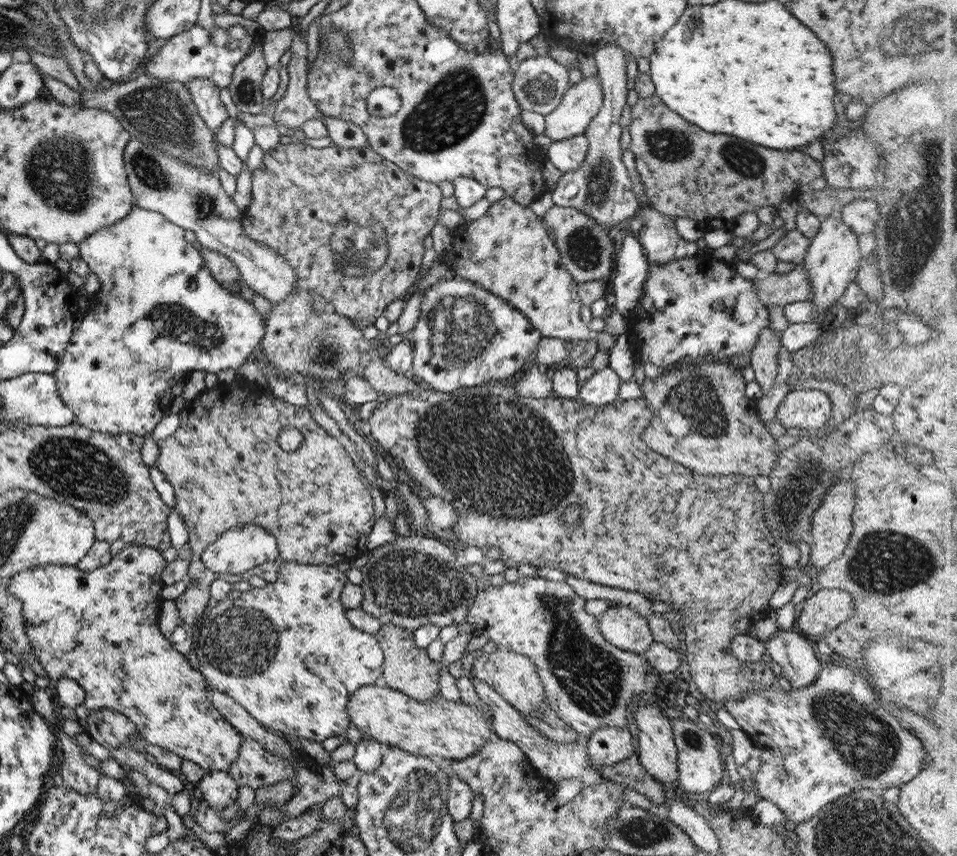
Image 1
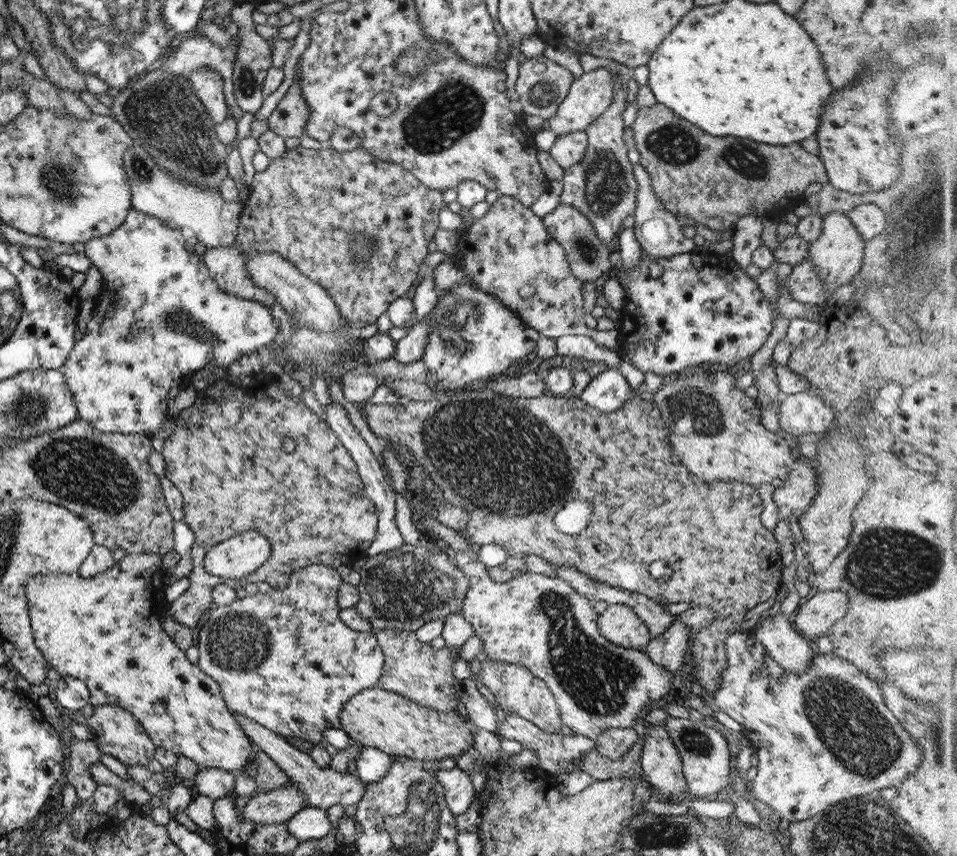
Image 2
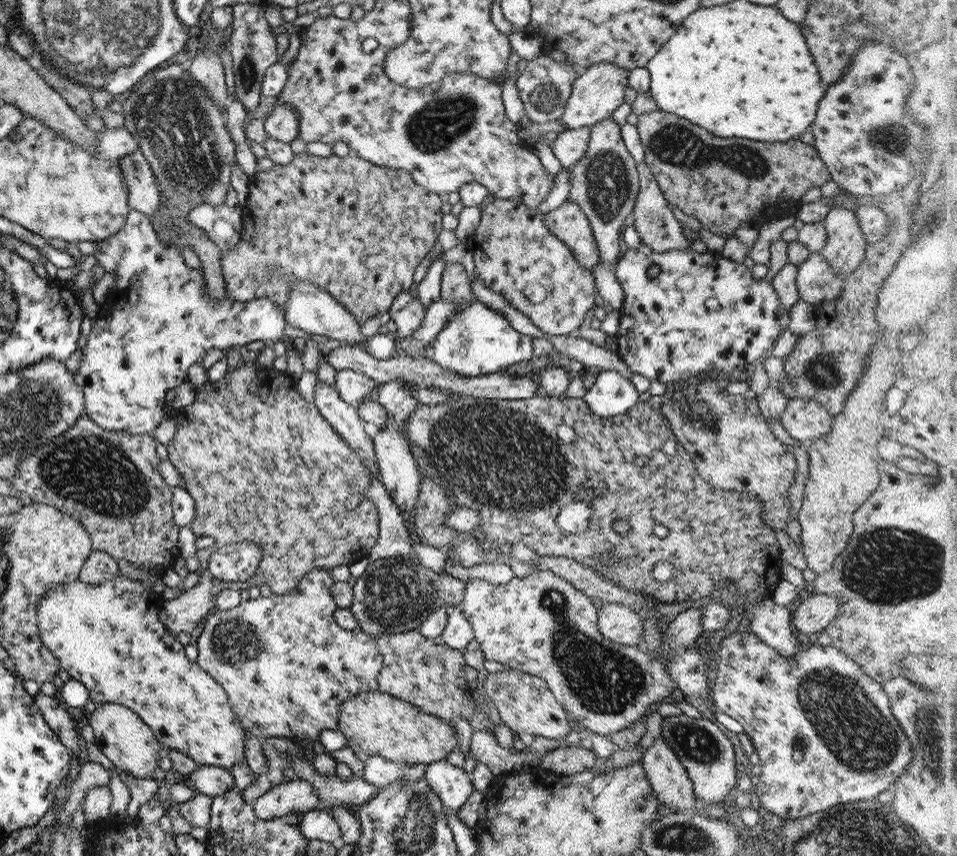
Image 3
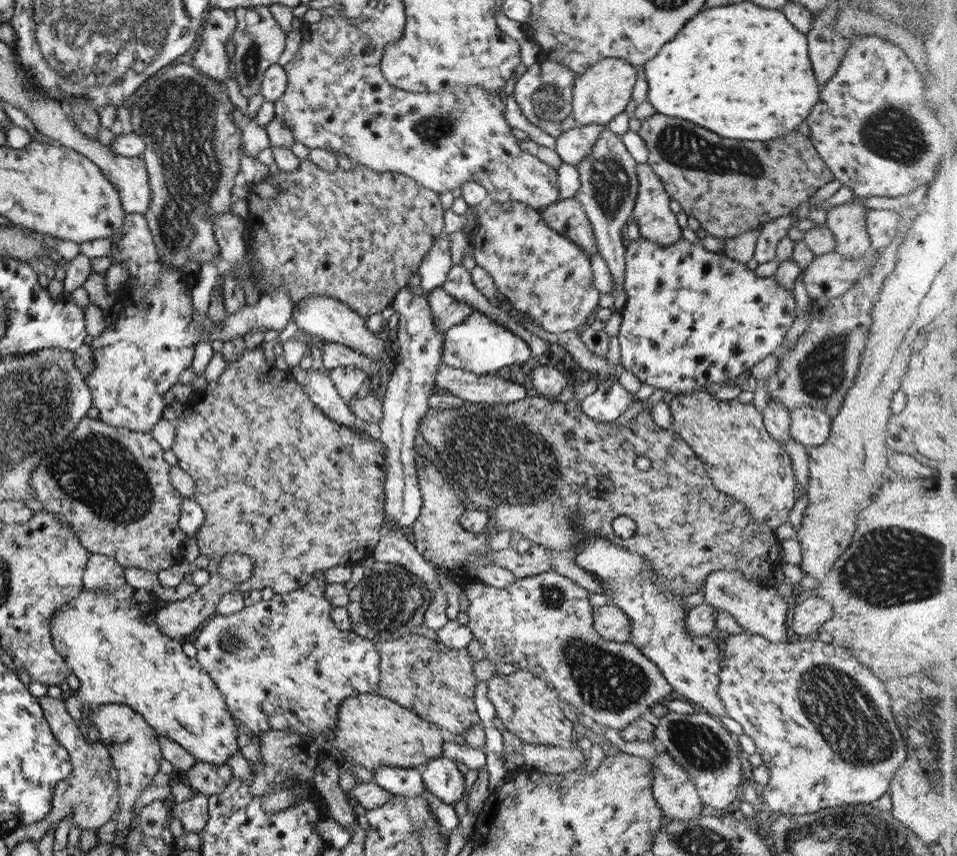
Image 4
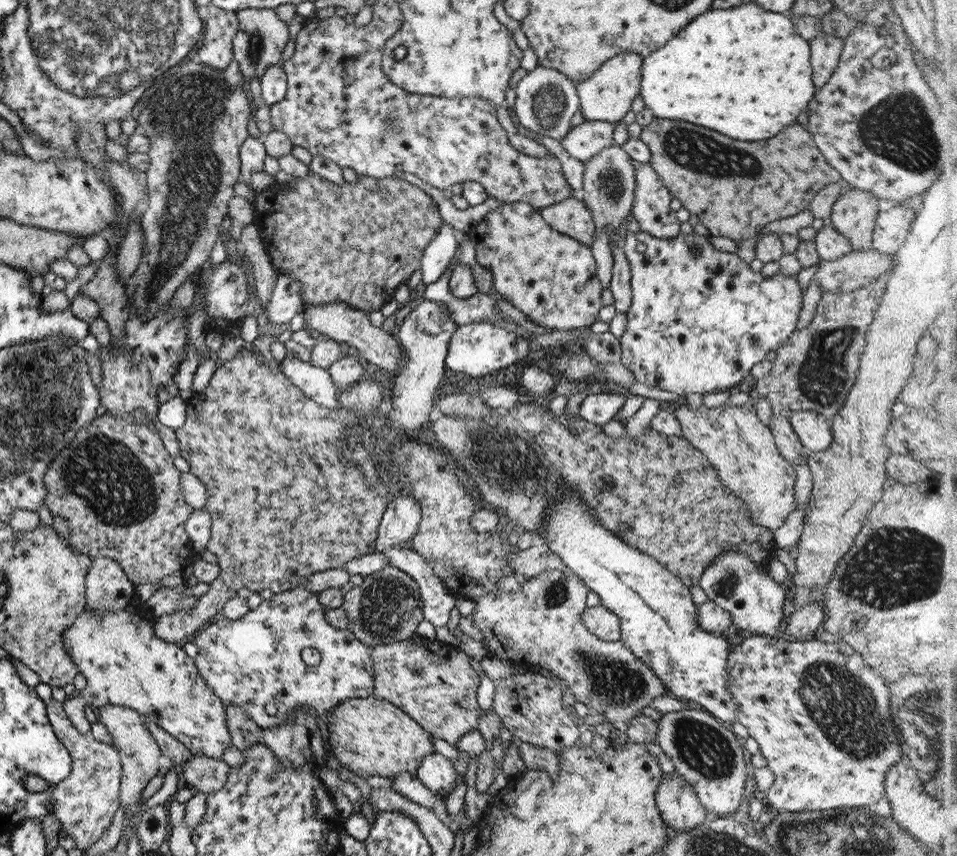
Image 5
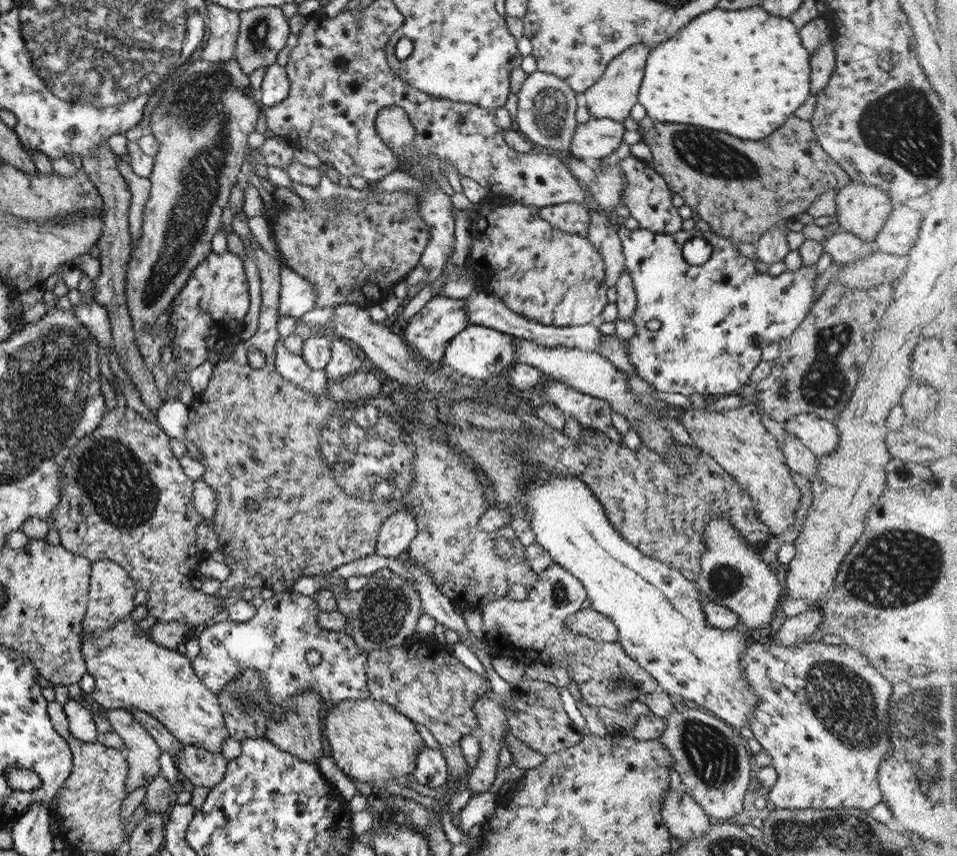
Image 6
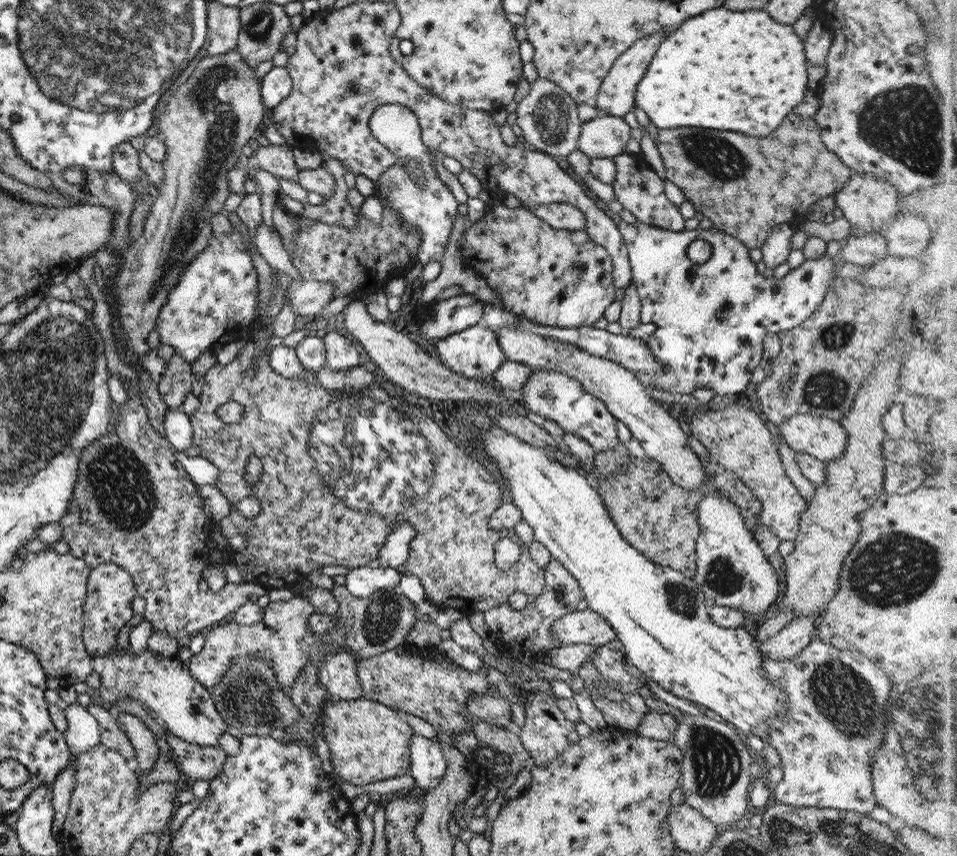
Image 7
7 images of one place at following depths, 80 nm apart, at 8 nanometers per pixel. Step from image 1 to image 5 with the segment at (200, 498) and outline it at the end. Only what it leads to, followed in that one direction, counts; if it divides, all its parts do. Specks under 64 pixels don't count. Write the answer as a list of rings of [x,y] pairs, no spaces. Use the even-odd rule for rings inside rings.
[[[259,334],[252,341],[252,353],[247,352],[246,349],[239,350],[231,360],[223,362],[222,366],[215,370],[202,392],[192,393],[185,401],[187,406],[185,423],[175,430],[174,434],[179,445],[179,456],[188,462],[189,472],[193,473],[207,489],[208,499],[204,510],[210,514],[211,521],[207,549],[218,558],[219,576],[209,583],[208,591],[196,600],[190,610],[178,610],[171,614],[154,617],[152,629],[155,636],[165,642],[177,644],[179,640],[184,640],[187,634],[193,634],[204,623],[207,624],[209,620],[216,619],[223,605],[229,598],[235,596],[239,588],[247,588],[251,592],[258,592],[267,588],[273,595],[279,594],[299,586],[308,576],[314,573],[342,568],[349,562],[348,560],[373,553],[375,551],[374,540],[382,514],[392,497],[400,494],[408,494],[419,505],[418,532],[414,534],[413,539],[407,545],[415,551],[415,554],[420,554],[421,558],[429,564],[435,576],[439,578],[448,591],[449,596],[456,594],[457,597],[463,596],[475,601],[488,592],[494,592],[498,588],[495,583],[497,583],[499,577],[513,575],[514,570],[508,567],[506,563],[506,556],[508,555],[505,554],[505,538],[502,540],[499,534],[492,531],[478,533],[471,528],[469,524],[470,516],[483,506],[481,503],[477,503],[475,498],[465,490],[465,486],[460,483],[462,477],[449,461],[449,456],[448,462],[446,462],[443,454],[439,454],[425,442],[417,441],[416,438],[407,438],[407,434],[395,434],[395,430],[387,430],[387,426],[383,426],[383,423],[387,423],[388,414],[383,414],[383,410],[377,409],[375,414],[371,414],[370,417],[362,420],[355,417],[353,411],[347,411],[343,407],[340,407],[339,410],[328,409],[308,399],[295,385],[289,384],[289,381],[280,373],[280,364],[269,352],[271,342],[274,340],[273,336]]]

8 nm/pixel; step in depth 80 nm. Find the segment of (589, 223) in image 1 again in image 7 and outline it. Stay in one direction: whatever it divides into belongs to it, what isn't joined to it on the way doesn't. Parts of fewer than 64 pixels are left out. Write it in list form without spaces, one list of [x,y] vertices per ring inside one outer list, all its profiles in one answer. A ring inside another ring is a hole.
[[[540,204],[530,207],[529,211],[555,230],[584,230],[584,214],[569,204]]]

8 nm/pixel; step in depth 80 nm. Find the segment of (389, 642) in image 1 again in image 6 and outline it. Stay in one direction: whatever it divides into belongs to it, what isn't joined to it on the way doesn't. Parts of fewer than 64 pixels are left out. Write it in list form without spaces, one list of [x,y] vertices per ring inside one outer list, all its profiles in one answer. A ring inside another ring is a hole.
[[[428,637],[369,652],[365,661],[365,678],[369,698],[395,707],[403,716],[429,729],[439,743],[449,776],[445,786],[451,787],[465,775],[467,763],[458,747],[461,736],[476,732],[475,713],[471,706],[483,695],[485,679],[467,669],[450,653],[449,645]]]

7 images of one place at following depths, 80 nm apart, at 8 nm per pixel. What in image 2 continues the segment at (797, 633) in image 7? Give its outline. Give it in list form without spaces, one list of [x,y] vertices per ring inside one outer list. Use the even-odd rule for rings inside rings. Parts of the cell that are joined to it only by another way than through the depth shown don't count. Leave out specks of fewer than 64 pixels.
[[[827,590],[817,591],[804,604],[796,608],[791,619],[797,630],[800,630],[801,635],[812,635],[819,637],[828,632],[828,628],[842,616],[845,616],[848,609],[847,595],[843,591]]]

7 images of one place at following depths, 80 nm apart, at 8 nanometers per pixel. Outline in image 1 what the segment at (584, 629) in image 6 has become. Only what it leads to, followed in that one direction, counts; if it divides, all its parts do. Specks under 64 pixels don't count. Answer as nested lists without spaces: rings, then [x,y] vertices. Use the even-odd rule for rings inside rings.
[[[613,605],[598,621],[603,638],[613,646],[641,655],[653,642],[647,621],[632,607]]]

